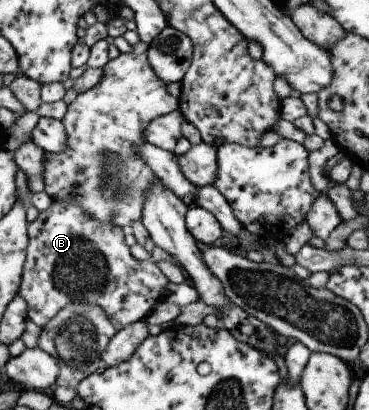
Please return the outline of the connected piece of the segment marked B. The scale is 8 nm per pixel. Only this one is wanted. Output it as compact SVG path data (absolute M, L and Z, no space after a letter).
M52 201L52 205L40 211L38 217L29 223L27 228L29 245L22 282L18 294L25 299L28 320L41 328L46 327L58 315L59 311L70 303L90 303L94 307L102 307L107 319L114 325L114 329L122 330L132 323L145 321L146 315L152 308L163 302L162 291L169 280L152 261L138 261L132 257L128 245L125 243L126 231L114 227L112 223L102 223L94 219L88 211L84 211L78 203L64 203Z

